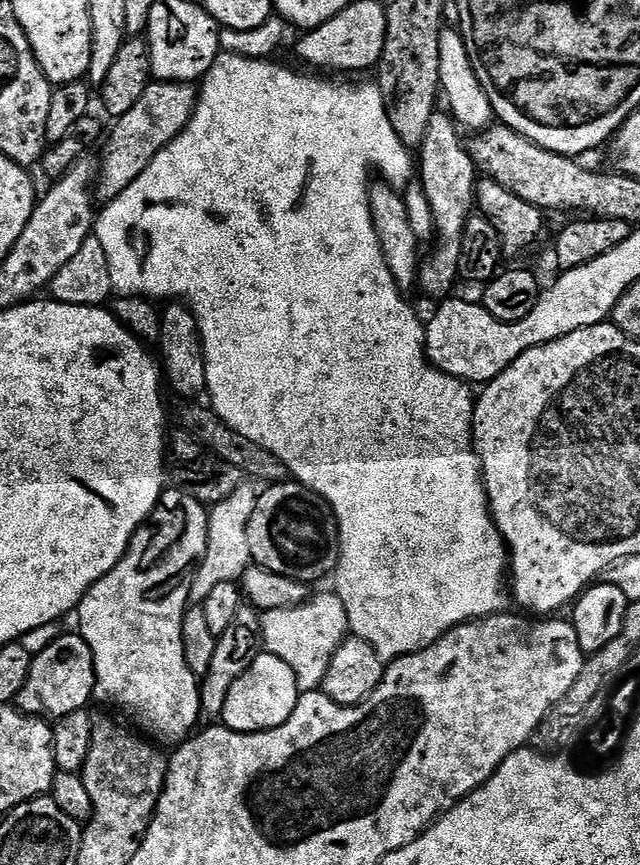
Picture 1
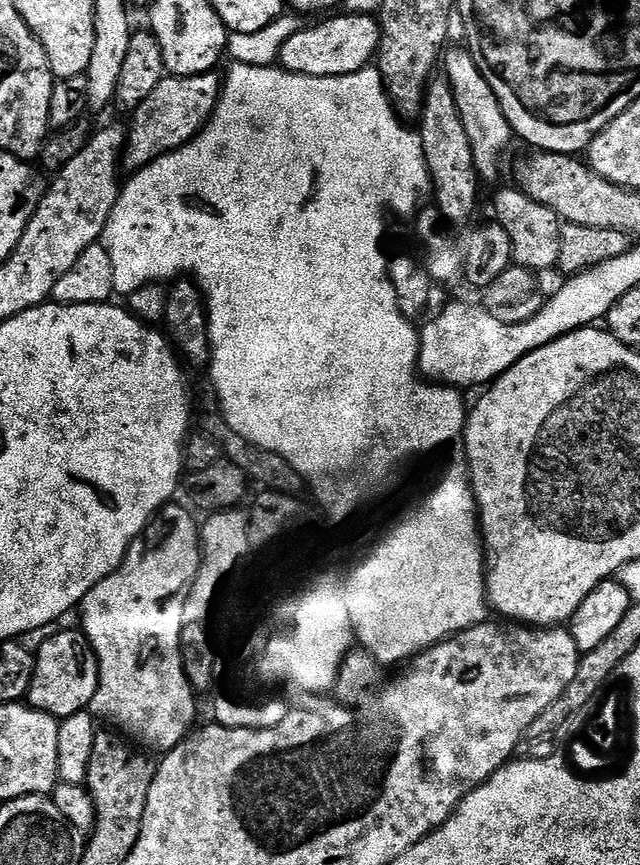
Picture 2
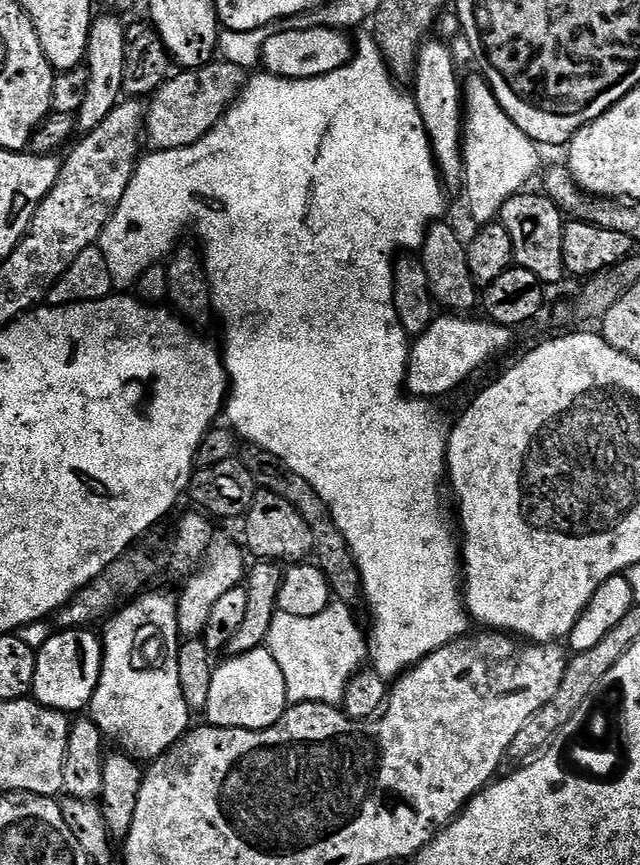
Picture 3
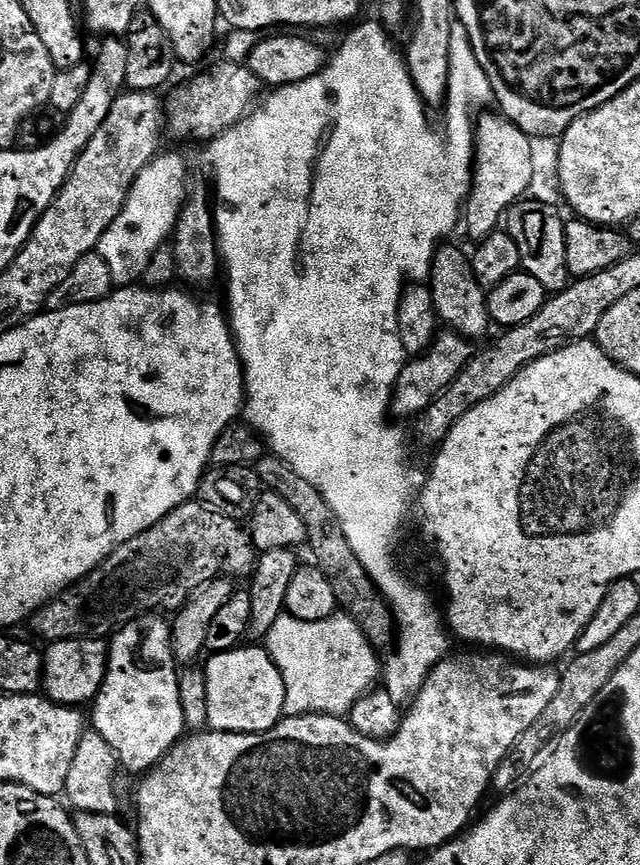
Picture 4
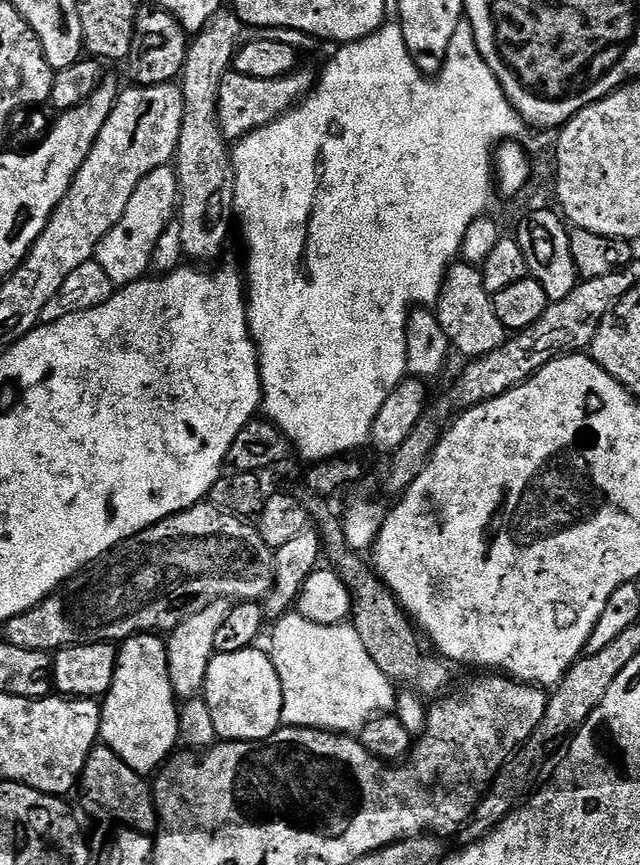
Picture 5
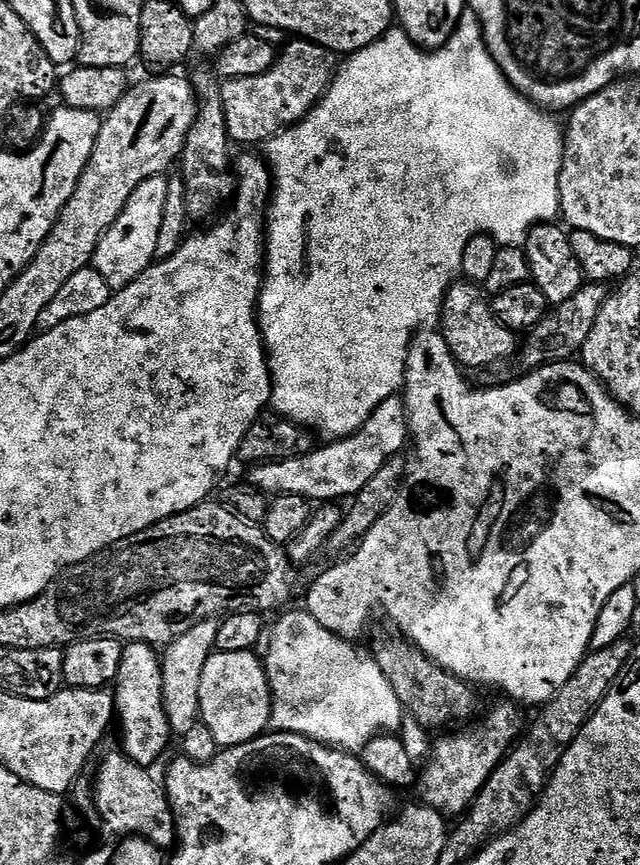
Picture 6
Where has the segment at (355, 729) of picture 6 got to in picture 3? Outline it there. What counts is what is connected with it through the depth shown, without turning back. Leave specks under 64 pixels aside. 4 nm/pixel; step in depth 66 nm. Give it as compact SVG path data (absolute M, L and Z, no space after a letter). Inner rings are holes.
M339 602L329 603L326 610L314 614L314 618L294 618L294 614L277 611L274 622L270 622L270 634L266 641L269 654L278 662L278 670L286 678L289 705L330 704L343 705L346 686L353 676L365 667L368 660L368 642L365 629L356 625L353 609Z

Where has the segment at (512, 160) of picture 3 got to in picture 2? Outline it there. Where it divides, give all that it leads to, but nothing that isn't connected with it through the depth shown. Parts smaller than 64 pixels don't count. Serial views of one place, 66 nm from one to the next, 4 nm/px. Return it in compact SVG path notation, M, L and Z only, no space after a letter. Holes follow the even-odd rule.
M449 47L442 58L442 68L445 68L445 79L454 90L455 102L458 106L462 126L465 127L466 136L470 140L471 150L474 154L477 175L484 181L494 180L500 172L500 155L508 148L508 143L514 140L512 127L504 117L502 106L490 90L490 86L481 76L472 53L466 48Z

